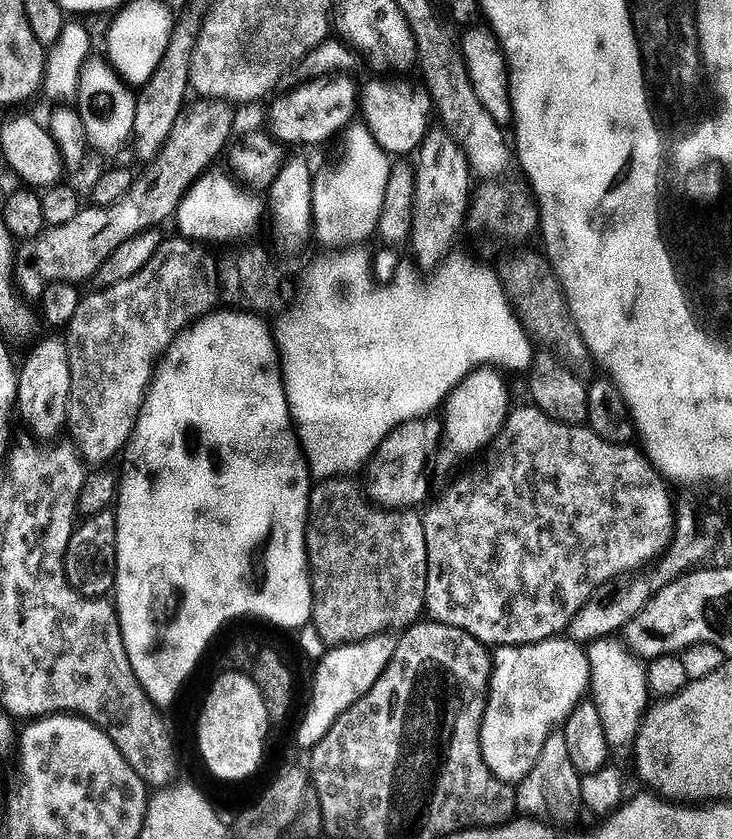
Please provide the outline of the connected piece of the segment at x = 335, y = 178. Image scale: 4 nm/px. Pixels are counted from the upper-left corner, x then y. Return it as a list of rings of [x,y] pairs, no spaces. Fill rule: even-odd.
[[[364,124],[351,125],[344,134],[344,159],[338,166],[330,166],[319,170],[313,177],[313,233],[314,236],[328,248],[344,248],[358,246],[365,243],[372,234],[377,233],[378,224],[383,213],[383,206],[387,194],[387,184],[390,172],[390,160],[385,152],[380,149],[373,134]]]

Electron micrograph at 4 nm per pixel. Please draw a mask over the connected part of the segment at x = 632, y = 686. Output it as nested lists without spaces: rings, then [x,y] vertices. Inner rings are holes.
[[[612,638],[600,639],[587,647],[588,664],[592,668],[589,680],[592,704],[597,708],[602,726],[608,724],[608,718],[616,718],[620,728],[640,726],[650,706],[646,670],[626,652],[623,643],[614,641]]]

